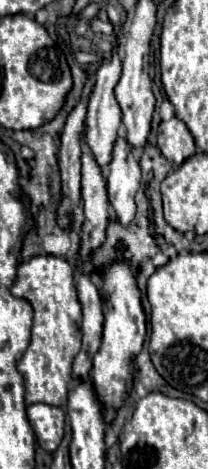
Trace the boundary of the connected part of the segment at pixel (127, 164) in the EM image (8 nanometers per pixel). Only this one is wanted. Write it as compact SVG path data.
M122 135L118 137L114 145L112 161L106 167L104 177L106 177L108 199L116 213L116 221L128 227L136 215L134 195L140 185L140 165Z

